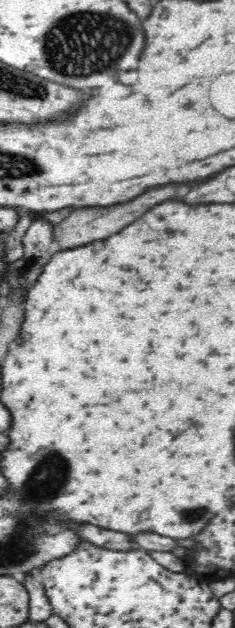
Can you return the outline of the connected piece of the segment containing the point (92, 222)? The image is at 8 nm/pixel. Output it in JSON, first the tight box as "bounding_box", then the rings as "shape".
{"bounding_box":[54,184,177,250],"shape":[[[167,184],[167,186],[161,186],[161,188],[151,188],[149,192],[143,192],[141,196],[135,196],[131,202],[115,204],[113,208],[81,208],[81,210],[75,210],[63,222],[54,226],[54,241],[65,250],[89,244],[93,240],[109,238],[113,232],[119,232],[121,228],[125,228],[125,224],[131,224],[133,220],[137,220],[137,216],[143,216],[143,212],[147,212],[149,208],[173,198],[175,192],[177,192],[177,184]]]}

